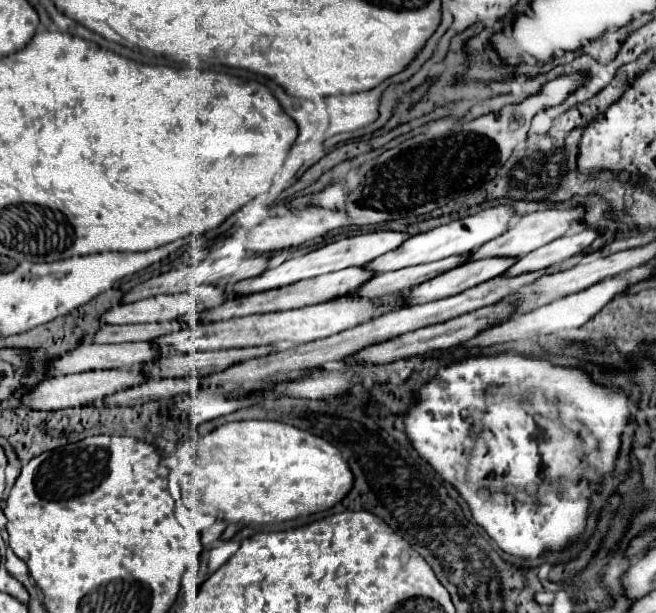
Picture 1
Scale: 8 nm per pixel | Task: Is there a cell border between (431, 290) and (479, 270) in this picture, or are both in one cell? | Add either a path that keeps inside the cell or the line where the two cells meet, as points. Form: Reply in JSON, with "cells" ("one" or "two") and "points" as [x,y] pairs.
{"cells":"one","points":[[455,281]]}

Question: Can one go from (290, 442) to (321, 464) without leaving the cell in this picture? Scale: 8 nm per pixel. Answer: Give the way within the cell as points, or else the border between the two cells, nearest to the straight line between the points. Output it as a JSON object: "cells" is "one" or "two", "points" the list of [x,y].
{"cells":"one","points":[[301,452]]}

